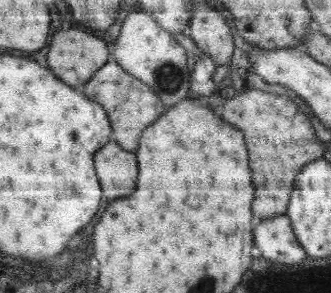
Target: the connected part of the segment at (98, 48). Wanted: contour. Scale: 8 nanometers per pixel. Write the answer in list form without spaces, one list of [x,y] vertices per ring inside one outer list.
[[[59,30],[53,34],[47,64],[65,84],[83,87],[109,60],[107,44],[81,30]]]

